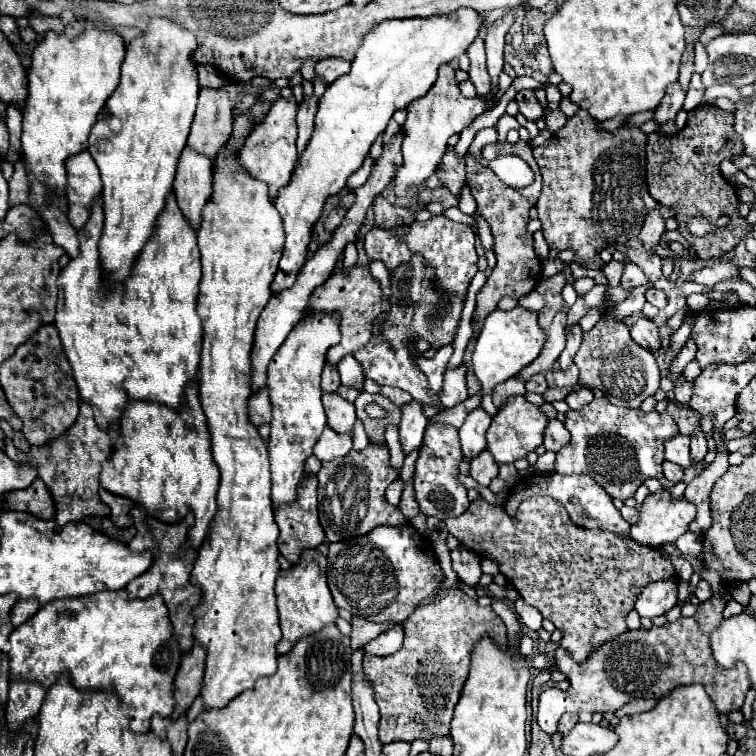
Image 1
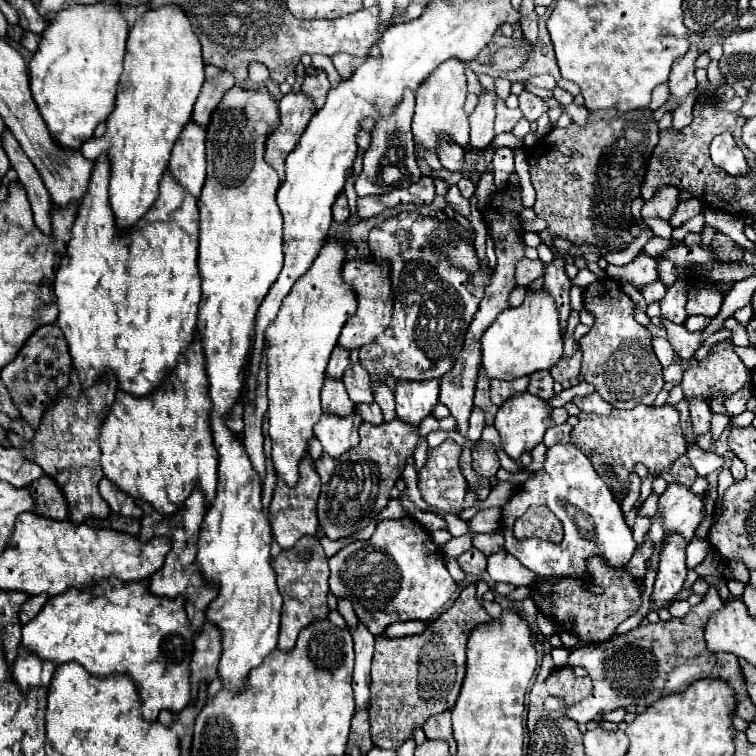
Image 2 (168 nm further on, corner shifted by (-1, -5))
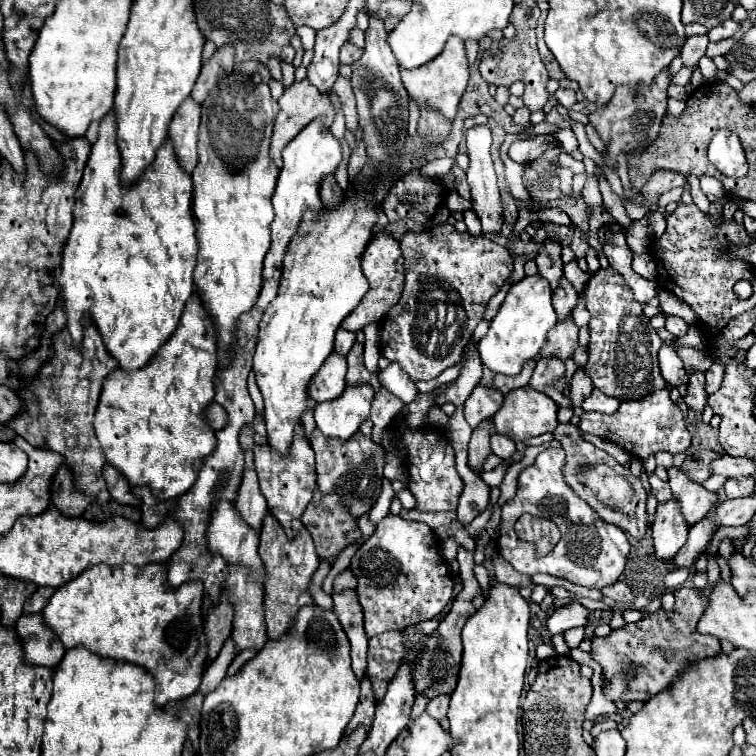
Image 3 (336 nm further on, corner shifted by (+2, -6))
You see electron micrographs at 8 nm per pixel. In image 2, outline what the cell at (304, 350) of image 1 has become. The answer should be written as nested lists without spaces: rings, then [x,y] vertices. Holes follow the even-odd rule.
[[[328,236],[314,264],[308,268],[304,276],[296,280],[290,294],[284,298],[276,320],[266,330],[266,354],[268,354],[268,422],[270,422],[270,438],[272,438],[272,462],[276,476],[284,480],[288,486],[296,486],[298,482],[298,462],[308,450],[308,440],[314,436],[312,428],[320,420],[320,390],[326,376],[326,364],[334,346],[338,344],[340,330],[348,318],[356,312],[356,294],[352,294],[352,286],[342,280],[342,266],[346,260],[346,248],[336,236]]]

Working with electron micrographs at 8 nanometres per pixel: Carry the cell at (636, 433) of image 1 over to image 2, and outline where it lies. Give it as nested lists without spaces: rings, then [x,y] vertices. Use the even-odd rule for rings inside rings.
[[[664,404],[664,406],[636,406],[632,410],[612,410],[608,416],[598,416],[598,414],[578,414],[578,424],[572,430],[572,438],[576,446],[592,460],[596,472],[600,474],[602,480],[612,482],[612,476],[618,476],[628,482],[628,476],[634,472],[634,464],[642,462],[650,472],[652,470],[666,470],[672,466],[672,462],[686,452],[686,440],[680,428],[680,414],[674,406]]]

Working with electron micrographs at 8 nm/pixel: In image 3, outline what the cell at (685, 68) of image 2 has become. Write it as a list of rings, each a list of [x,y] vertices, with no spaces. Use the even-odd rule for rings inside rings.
[[[693,35],[687,37],[683,49],[681,49],[681,61],[683,67],[695,67],[699,63],[699,59],[705,55],[705,49],[709,45],[707,35]]]

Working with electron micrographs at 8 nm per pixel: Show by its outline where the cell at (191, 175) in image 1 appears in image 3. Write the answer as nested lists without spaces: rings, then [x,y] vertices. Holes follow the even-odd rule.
[[[187,99],[177,109],[177,115],[173,117],[173,121],[169,125],[169,139],[173,141],[177,161],[189,175],[197,167],[199,117],[201,117],[201,107],[197,103],[193,103],[193,99]]]

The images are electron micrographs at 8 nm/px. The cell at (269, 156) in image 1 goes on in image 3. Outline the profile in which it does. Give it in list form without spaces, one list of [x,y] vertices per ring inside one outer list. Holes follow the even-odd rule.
[[[307,79],[295,81],[279,99],[281,111],[275,119],[273,135],[271,135],[271,149],[269,155],[277,167],[281,167],[281,151],[293,137],[311,121],[321,115],[327,115],[327,125],[333,123],[335,109],[329,101],[329,95],[321,95],[317,87],[313,87]]]

